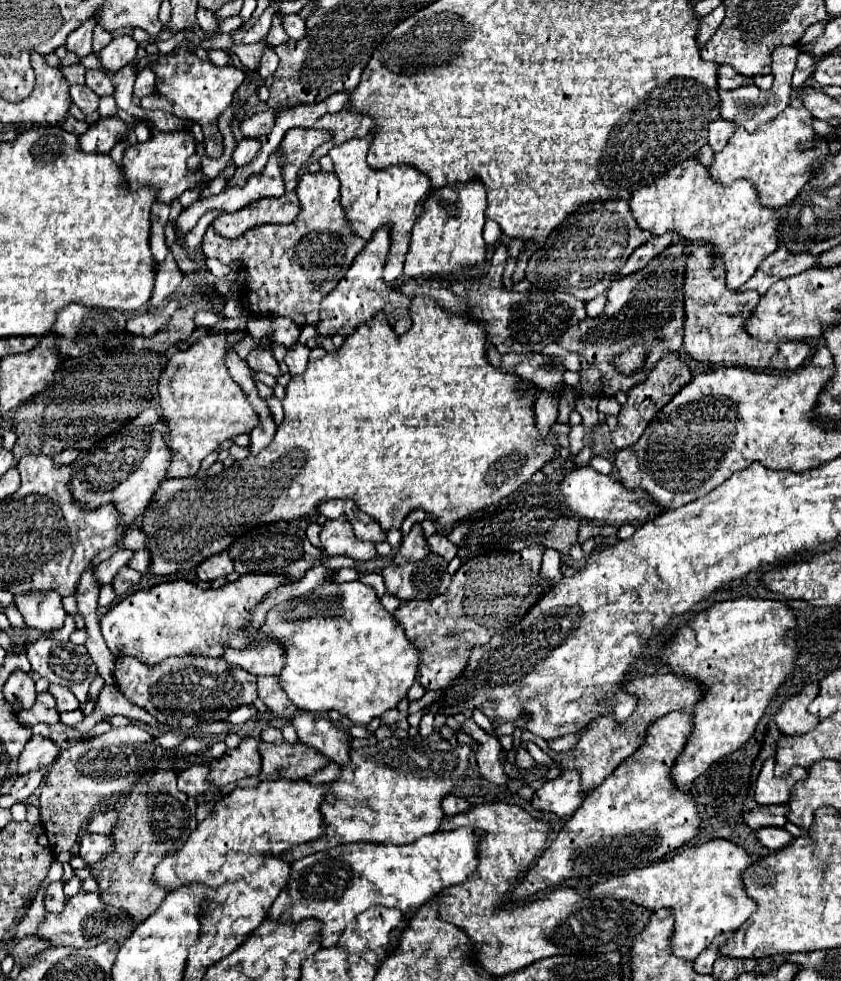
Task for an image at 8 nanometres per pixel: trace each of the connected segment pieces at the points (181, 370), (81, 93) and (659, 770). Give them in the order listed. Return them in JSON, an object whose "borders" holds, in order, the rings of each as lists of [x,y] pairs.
{"borders":[[[[220,331],[198,339],[186,351],[178,351],[158,383],[162,417],[168,421],[174,459],[166,477],[194,477],[206,455],[218,449],[224,439],[250,433],[258,425],[258,413],[244,389],[230,377],[226,353],[246,337],[244,331]]],[[[74,85],[70,87],[72,103],[76,103],[84,115],[90,115],[98,109],[98,95],[88,85]]],[[[672,711],[648,727],[644,745],[600,787],[586,795],[584,803],[566,821],[558,837],[514,891],[514,901],[554,887],[570,877],[630,871],[650,865],[698,835],[700,815],[696,795],[678,789],[670,777],[674,759],[678,759],[694,731],[692,719],[690,711]]]]}

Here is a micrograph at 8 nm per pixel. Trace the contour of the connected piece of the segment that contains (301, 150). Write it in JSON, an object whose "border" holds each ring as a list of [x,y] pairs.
{"border":[[[294,127],[294,129],[286,131],[286,135],[280,143],[282,151],[286,151],[286,171],[284,171],[286,191],[296,189],[300,169],[304,165],[308,165],[308,159],[314,153],[314,149],[326,141],[330,141],[328,131],[304,129],[304,127]]]}

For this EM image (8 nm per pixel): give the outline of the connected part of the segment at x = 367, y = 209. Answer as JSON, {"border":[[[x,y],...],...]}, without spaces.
{"border":[[[370,131],[366,137],[362,139],[350,139],[338,147],[330,149],[330,159],[334,161],[334,173],[340,179],[340,195],[342,195],[342,209],[346,213],[346,217],[350,219],[356,235],[370,239],[372,233],[376,229],[380,229],[382,225],[390,225],[390,233],[392,233],[392,247],[390,247],[390,255],[386,261],[386,269],[384,269],[384,279],[386,283],[392,283],[398,279],[398,275],[402,275],[402,267],[404,267],[404,259],[406,259],[406,251],[410,249],[410,239],[412,239],[412,227],[418,219],[418,213],[422,213],[422,205],[424,201],[430,197],[432,193],[432,185],[426,173],[418,171],[412,165],[392,165],[386,169],[372,169],[366,163],[366,151],[372,143],[374,133]]]}

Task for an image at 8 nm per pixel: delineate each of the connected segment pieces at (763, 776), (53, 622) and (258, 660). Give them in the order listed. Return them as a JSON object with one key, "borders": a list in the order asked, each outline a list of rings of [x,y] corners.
{"borders":[[[[774,757],[766,759],[766,763],[758,775],[754,799],[760,805],[786,805],[786,803],[790,803],[790,795],[792,795],[796,783],[804,781],[808,777],[808,771],[804,767],[794,767],[794,771],[790,771],[790,775],[778,779],[778,777],[774,777],[774,765],[776,765]]],[[[56,591],[30,593],[14,599],[28,627],[50,631],[50,629],[60,629],[64,625],[66,611],[62,607],[62,597]]],[[[262,639],[244,649],[228,649],[222,655],[228,663],[254,675],[278,675],[286,663],[284,647],[274,639]]]]}

